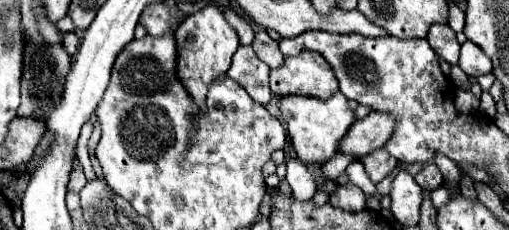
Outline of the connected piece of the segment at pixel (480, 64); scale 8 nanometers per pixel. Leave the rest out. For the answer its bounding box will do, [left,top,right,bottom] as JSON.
[457,40,491,78]

